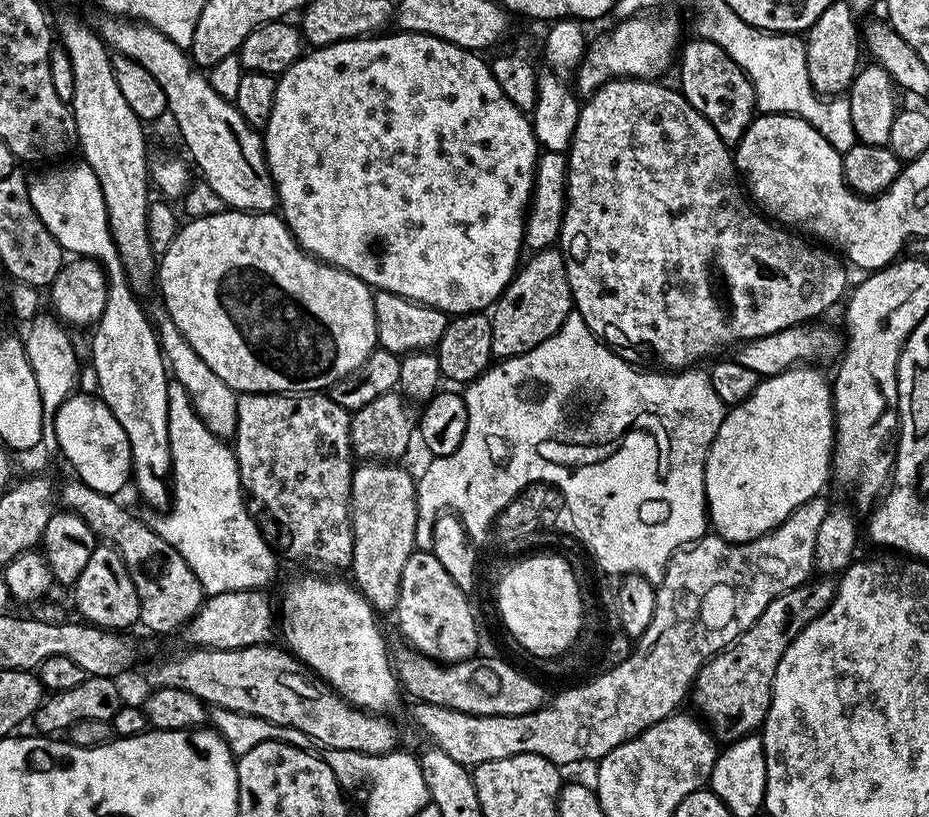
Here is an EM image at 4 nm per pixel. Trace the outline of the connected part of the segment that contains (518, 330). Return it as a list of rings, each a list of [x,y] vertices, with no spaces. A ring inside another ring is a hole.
[[[549,248],[537,251],[530,257],[493,305],[490,314],[493,359],[508,359],[529,352],[535,345],[553,336],[563,326],[567,316],[573,313],[572,291],[563,253]]]

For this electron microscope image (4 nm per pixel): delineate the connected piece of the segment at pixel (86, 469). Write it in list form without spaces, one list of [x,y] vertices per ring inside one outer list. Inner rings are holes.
[[[73,394],[62,402],[54,417],[59,455],[64,455],[72,463],[76,471],[73,473],[83,484],[111,497],[129,487],[132,475],[130,442],[126,438],[126,430],[118,426],[118,418],[114,418],[99,395]]]

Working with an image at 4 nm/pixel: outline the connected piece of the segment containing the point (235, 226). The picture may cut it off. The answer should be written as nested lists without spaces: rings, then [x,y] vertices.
[[[225,210],[218,214],[210,214],[206,218],[197,220],[189,219],[177,232],[174,242],[159,257],[158,260],[158,288],[164,295],[162,306],[174,318],[174,326],[198,350],[198,358],[222,378],[237,393],[246,392],[266,392],[269,394],[303,394],[305,392],[324,392],[331,388],[334,382],[346,378],[366,358],[371,352],[377,351],[376,342],[376,315],[374,314],[374,302],[372,301],[374,292],[367,284],[362,283],[356,276],[351,276],[349,272],[343,272],[341,268],[336,268],[332,264],[326,264],[322,260],[311,256],[305,252],[300,244],[292,237],[292,232],[288,225],[275,211],[271,212],[237,212],[235,210]]]

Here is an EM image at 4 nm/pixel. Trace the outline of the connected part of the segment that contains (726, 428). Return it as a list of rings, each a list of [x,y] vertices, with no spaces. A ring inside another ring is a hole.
[[[797,366],[788,368],[782,374],[769,376],[761,379],[760,384],[742,403],[727,409],[722,426],[718,426],[718,434],[714,442],[708,447],[708,457],[704,459],[704,493],[708,499],[708,519],[715,535],[723,540],[729,540],[732,544],[745,544],[751,540],[765,536],[767,532],[772,532],[777,526],[788,519],[788,515],[798,506],[802,506],[808,500],[817,499],[824,488],[824,483],[832,476],[832,454],[836,446],[836,411],[832,405],[832,385],[829,377],[824,377],[819,367]]]

